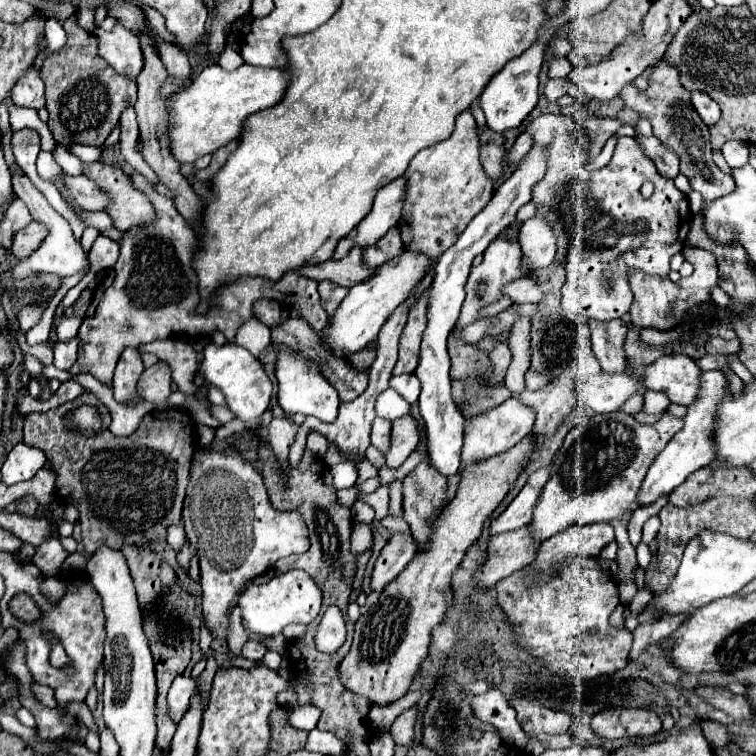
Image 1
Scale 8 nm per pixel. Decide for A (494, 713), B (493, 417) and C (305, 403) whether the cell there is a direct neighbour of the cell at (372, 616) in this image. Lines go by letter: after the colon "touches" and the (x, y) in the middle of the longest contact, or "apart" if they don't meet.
A: apart
B: touches (497, 454)
C: apart

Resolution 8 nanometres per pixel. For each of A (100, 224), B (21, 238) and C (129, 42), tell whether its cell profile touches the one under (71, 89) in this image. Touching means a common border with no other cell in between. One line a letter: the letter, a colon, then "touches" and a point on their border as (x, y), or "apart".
A: apart
B: apart
C: touches (109, 63)

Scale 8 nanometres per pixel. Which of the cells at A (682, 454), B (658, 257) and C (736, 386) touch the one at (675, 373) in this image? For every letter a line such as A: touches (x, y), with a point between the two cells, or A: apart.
A: touches (698, 391)
B: apart
C: apart

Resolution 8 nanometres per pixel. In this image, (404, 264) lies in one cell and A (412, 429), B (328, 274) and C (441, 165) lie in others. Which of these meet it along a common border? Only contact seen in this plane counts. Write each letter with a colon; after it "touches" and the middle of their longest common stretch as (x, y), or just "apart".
A: apart
B: touches (363, 281)
C: touches (421, 252)

